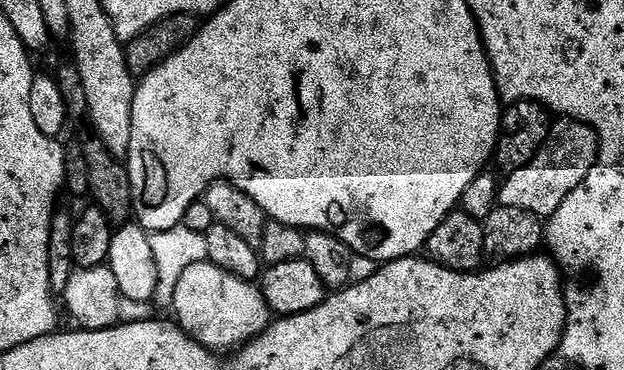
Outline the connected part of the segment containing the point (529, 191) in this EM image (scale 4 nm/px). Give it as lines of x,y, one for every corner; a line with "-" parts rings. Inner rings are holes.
564,119
561,125
551,130
543,147
536,153
535,159
521,169
507,174
498,189
498,201
506,207
522,207
522,211
534,211
542,219
550,218
562,199
588,179
590,171
596,165
596,156
600,153
600,141
596,133
580,121

